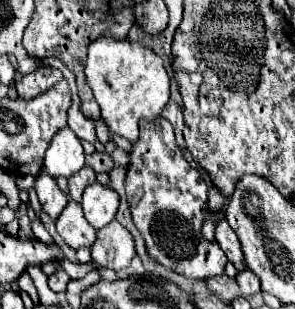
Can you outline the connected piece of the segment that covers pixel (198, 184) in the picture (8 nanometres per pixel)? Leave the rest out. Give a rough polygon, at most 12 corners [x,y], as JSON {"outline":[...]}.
{"outline":[[164,117],[142,121],[124,189],[150,257],[224,273],[208,187]]}

